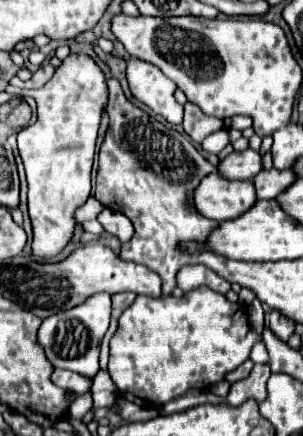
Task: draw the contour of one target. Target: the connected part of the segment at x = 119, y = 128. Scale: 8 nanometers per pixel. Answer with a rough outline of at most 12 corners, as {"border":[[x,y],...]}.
{"border":[[109,78],[95,198],[135,226],[121,258],[175,288],[181,240],[217,222],[191,194],[215,170]]}

